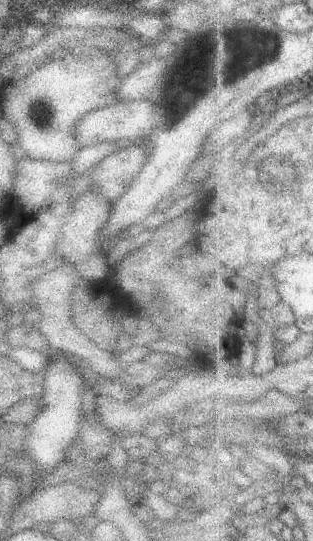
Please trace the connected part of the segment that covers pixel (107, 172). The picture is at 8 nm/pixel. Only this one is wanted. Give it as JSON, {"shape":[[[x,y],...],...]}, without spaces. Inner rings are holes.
{"shape":[[[130,145],[126,149],[120,149],[94,167],[92,187],[100,185],[104,195],[116,201],[134,183],[146,163],[148,153],[142,145]]]}

